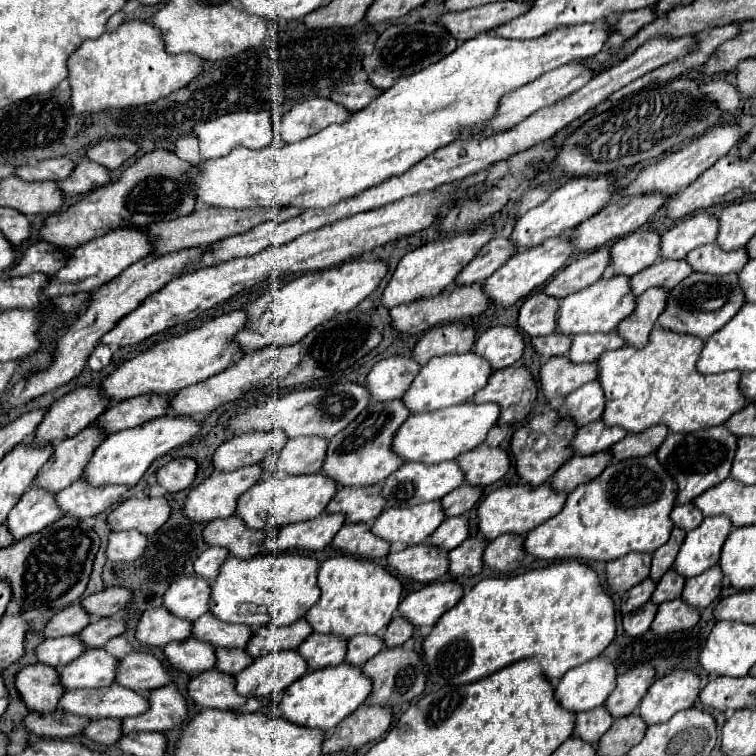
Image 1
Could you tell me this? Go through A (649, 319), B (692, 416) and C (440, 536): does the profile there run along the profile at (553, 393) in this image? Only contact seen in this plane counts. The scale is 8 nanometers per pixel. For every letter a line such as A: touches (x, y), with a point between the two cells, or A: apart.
A: apart
B: touches (596, 370)
C: apart

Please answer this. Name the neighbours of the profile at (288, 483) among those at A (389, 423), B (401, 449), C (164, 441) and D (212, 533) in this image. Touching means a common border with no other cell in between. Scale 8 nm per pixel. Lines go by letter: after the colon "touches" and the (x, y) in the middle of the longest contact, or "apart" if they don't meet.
A: touches (329, 478)
B: apart
C: apart
D: touches (248, 526)

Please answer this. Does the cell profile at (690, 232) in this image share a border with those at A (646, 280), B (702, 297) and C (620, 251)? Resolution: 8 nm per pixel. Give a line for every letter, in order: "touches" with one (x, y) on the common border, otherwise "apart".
A: touches (672, 259)
B: apart
C: touches (659, 245)

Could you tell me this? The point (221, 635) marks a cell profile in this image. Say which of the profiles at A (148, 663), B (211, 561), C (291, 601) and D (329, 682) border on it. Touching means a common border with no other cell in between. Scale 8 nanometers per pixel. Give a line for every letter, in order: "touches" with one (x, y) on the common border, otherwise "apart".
A: apart
B: apart
C: touches (228, 622)
D: apart

